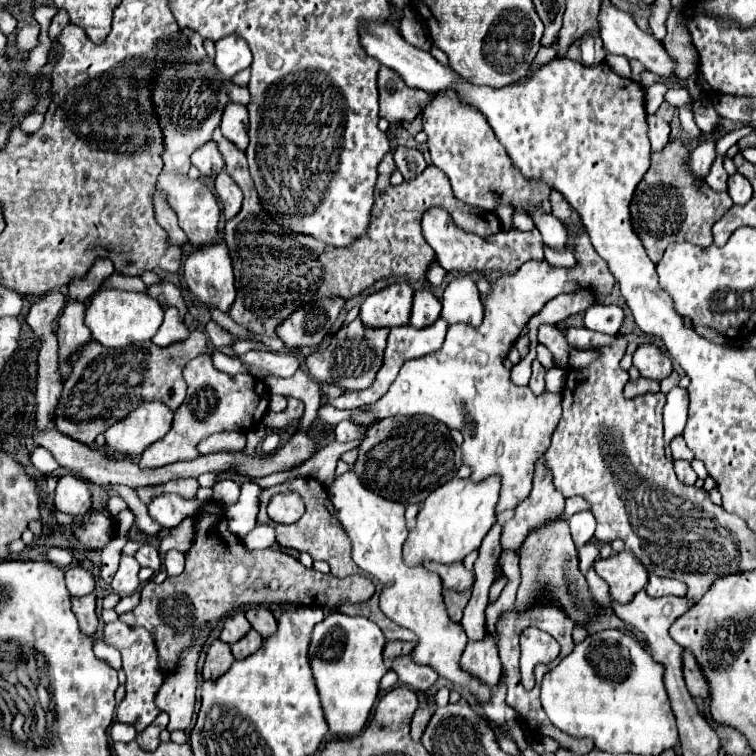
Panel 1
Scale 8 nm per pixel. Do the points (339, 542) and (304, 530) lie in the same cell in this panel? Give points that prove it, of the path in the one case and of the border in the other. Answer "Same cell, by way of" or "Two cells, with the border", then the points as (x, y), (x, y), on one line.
Same cell, by way of (322, 538)

